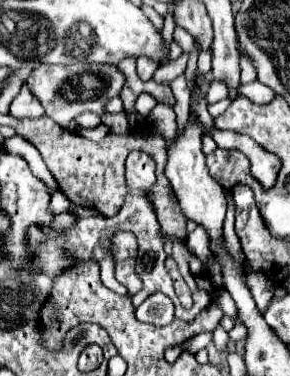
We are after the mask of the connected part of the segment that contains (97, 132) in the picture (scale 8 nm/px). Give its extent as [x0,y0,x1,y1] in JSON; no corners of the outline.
[77,124,109,141]

